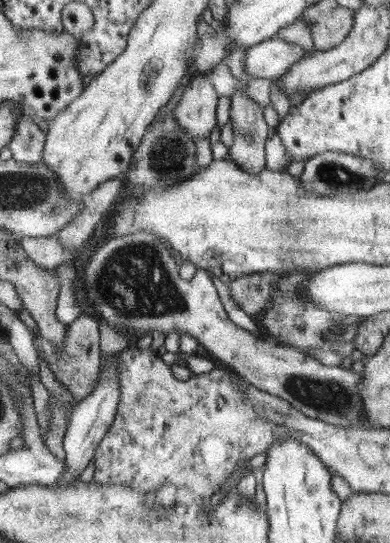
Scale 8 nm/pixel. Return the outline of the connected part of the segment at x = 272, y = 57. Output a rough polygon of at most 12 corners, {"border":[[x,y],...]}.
{"border":[[273,37],[247,48],[245,73],[275,80],[305,55]]}

